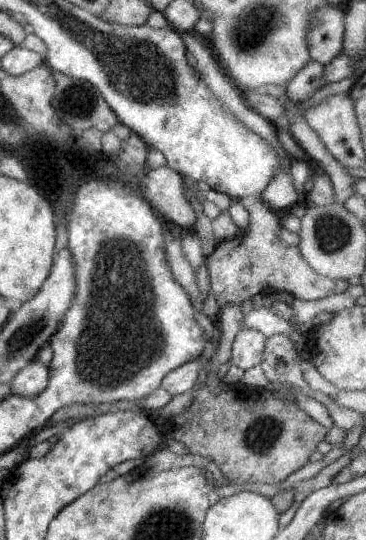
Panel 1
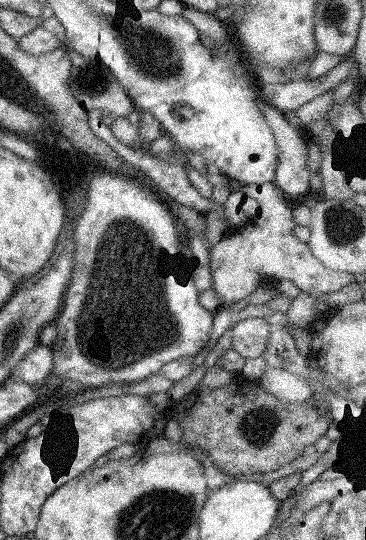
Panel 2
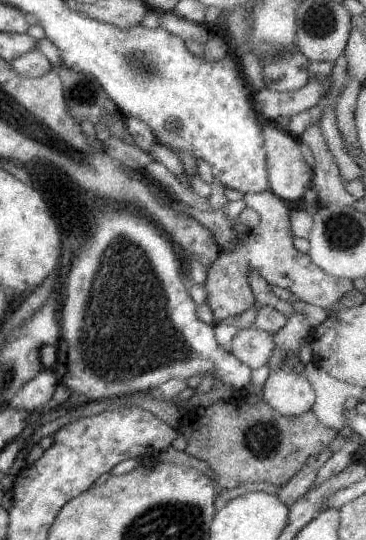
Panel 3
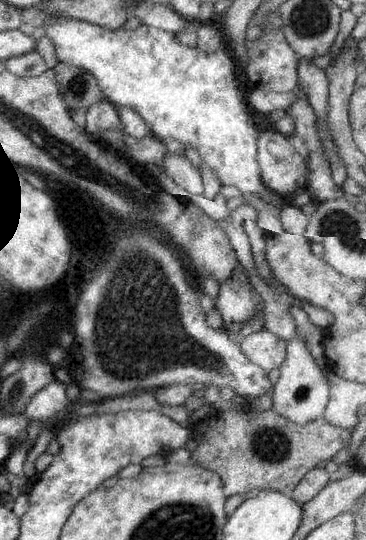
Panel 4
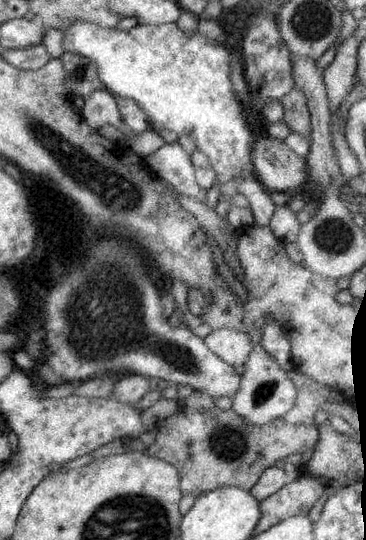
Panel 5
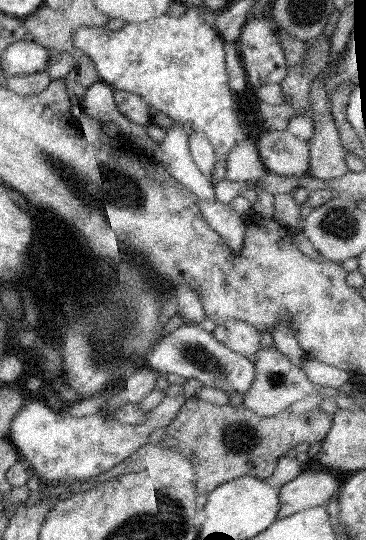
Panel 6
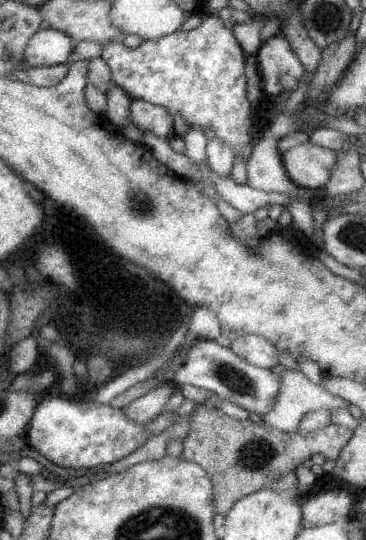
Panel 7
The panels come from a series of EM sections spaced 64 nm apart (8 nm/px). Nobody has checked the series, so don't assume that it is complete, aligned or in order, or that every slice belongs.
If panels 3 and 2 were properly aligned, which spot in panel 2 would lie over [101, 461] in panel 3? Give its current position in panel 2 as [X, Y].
[97, 444]

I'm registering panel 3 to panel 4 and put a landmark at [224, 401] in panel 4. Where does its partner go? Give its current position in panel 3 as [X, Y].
[214, 399]

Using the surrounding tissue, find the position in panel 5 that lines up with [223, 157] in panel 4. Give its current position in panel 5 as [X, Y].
[216, 156]

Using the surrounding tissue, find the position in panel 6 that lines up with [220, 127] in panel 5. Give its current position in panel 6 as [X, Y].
[218, 118]

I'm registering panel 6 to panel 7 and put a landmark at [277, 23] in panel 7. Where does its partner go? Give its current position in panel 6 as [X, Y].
[259, 11]

